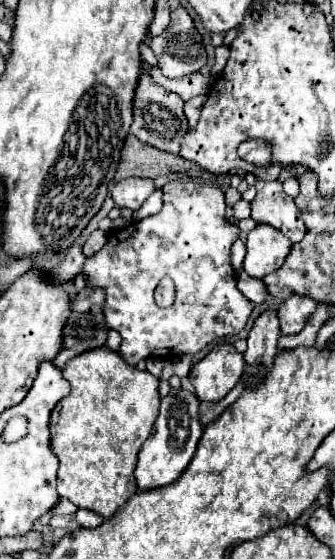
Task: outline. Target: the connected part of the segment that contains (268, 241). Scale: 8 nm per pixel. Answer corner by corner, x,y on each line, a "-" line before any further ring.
260,224
248,234
246,248
248,252
244,258
244,270
248,276
262,280
266,274
282,266
286,254
290,254
292,242
272,226

